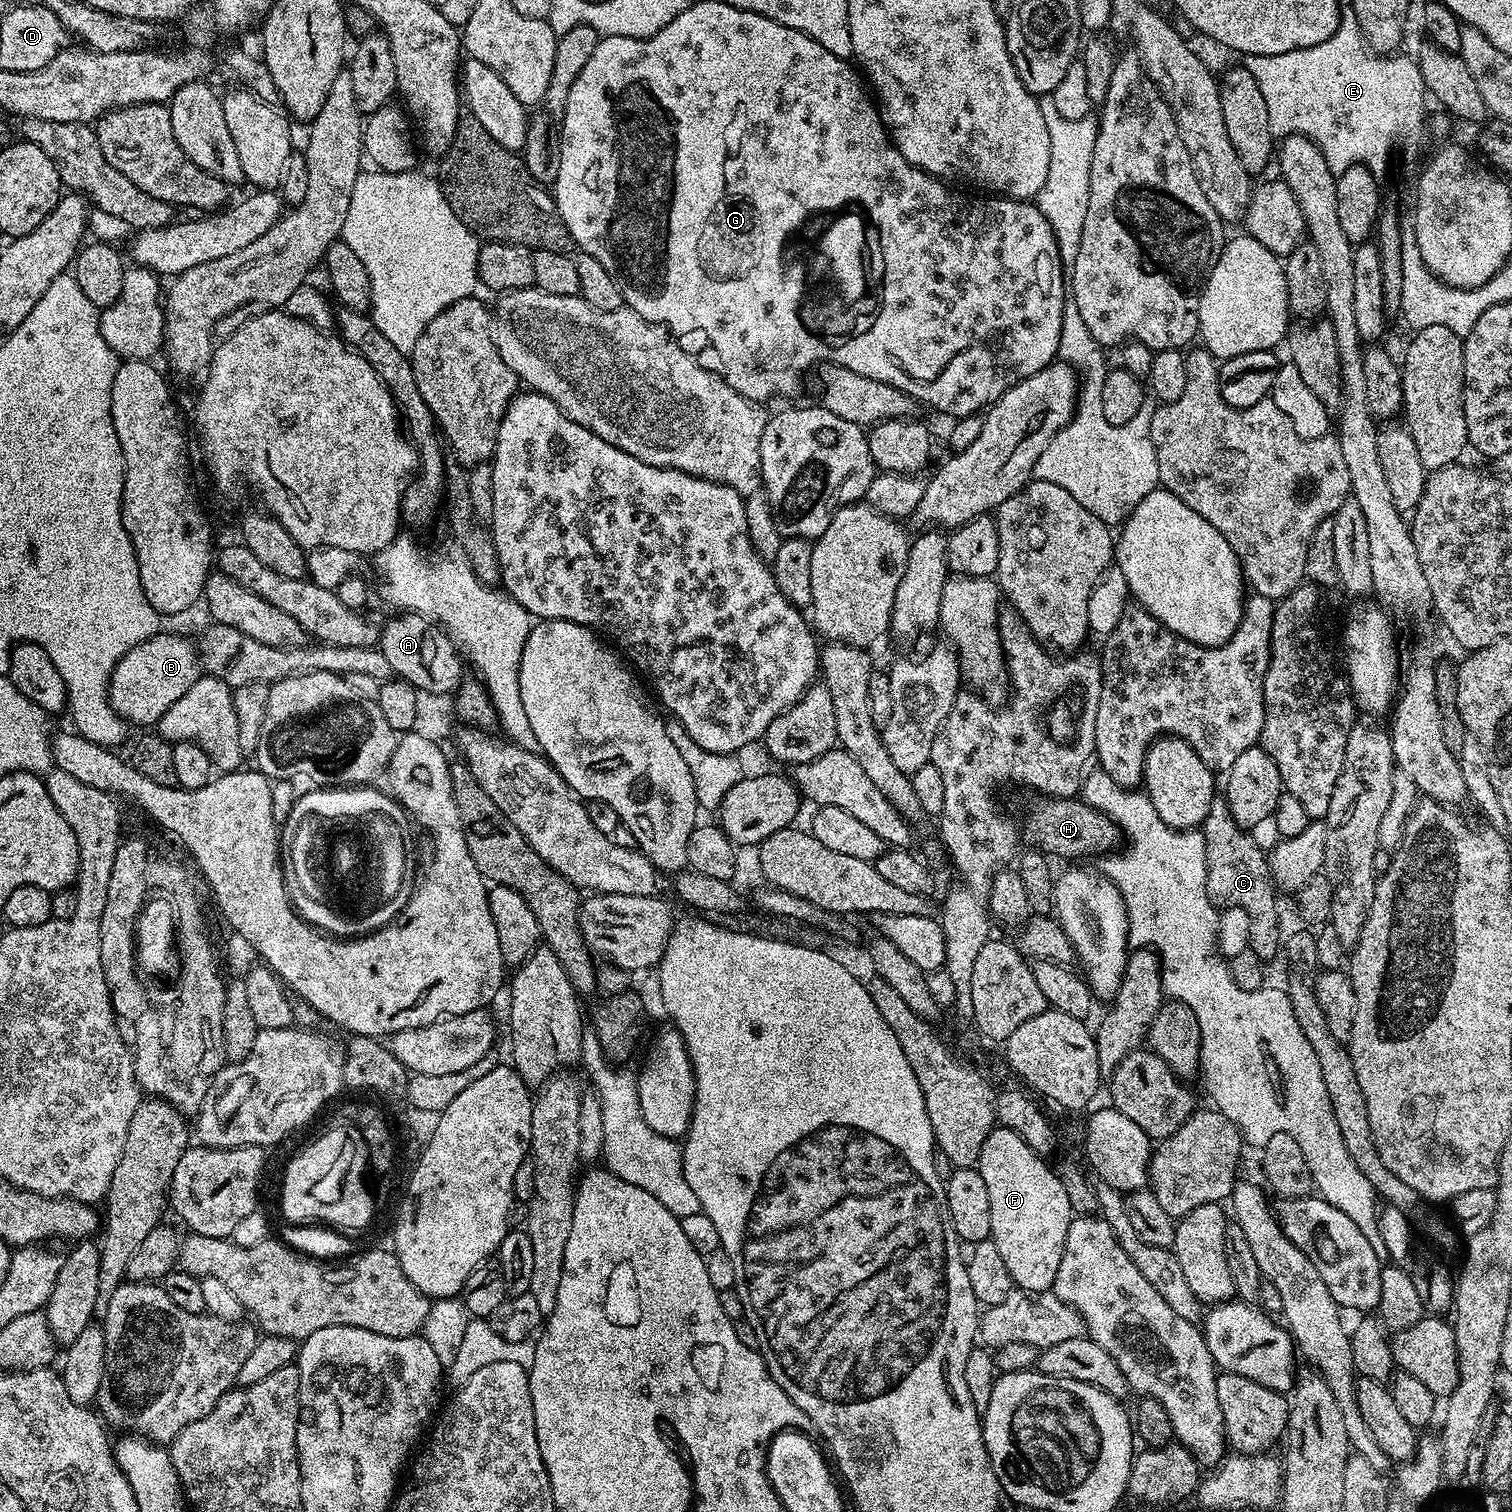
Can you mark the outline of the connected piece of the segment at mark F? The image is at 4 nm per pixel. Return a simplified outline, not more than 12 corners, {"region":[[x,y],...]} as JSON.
{"region":[[999,1126],[978,1167],[1013,1285],[1047,1292],[1074,1219],[1045,1157]]}

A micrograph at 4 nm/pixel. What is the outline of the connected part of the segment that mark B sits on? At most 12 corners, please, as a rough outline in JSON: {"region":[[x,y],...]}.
{"region":[[161,630],[112,672],[129,725],[159,725],[202,675],[195,643]]}

